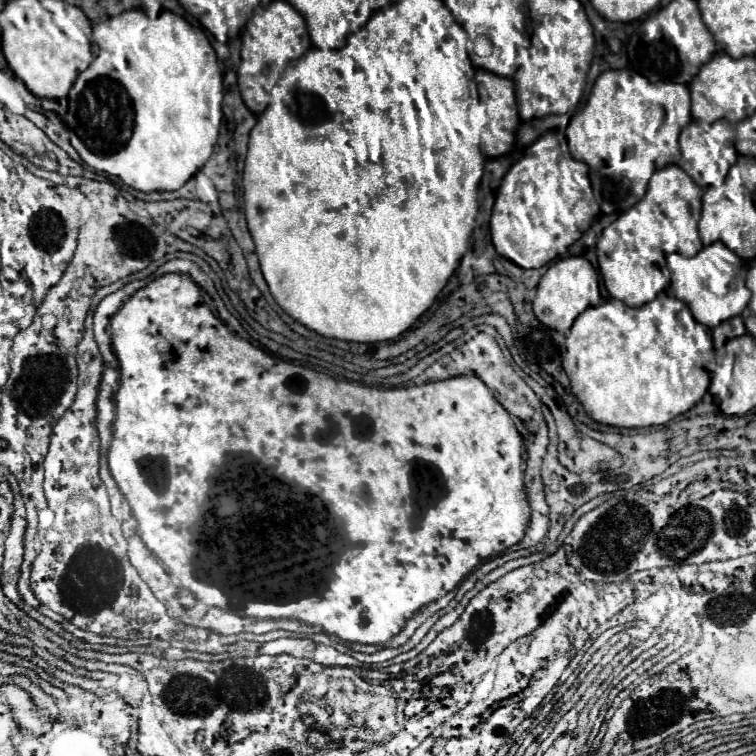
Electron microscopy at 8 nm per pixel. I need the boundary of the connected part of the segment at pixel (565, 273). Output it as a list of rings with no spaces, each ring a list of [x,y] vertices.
[[[565,257],[555,261],[541,277],[537,285],[537,295],[533,299],[533,313],[545,327],[567,333],[573,321],[577,319],[577,315],[581,315],[587,307],[599,303],[601,303],[601,295],[599,295],[597,271],[583,257]]]

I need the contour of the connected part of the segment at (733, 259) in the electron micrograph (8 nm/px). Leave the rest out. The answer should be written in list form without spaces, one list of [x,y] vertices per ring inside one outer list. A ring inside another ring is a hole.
[[[721,241],[703,247],[695,257],[683,257],[679,253],[667,255],[667,267],[671,271],[671,287],[675,297],[687,303],[693,317],[711,329],[735,315],[741,315],[751,299],[751,291],[745,287],[747,263]]]

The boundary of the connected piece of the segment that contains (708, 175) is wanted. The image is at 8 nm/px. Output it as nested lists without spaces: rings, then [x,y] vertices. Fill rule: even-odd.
[[[691,121],[679,135],[681,161],[679,167],[689,173],[689,177],[699,187],[711,187],[723,183],[723,177],[717,169],[721,157],[721,141],[717,141],[703,123]]]

